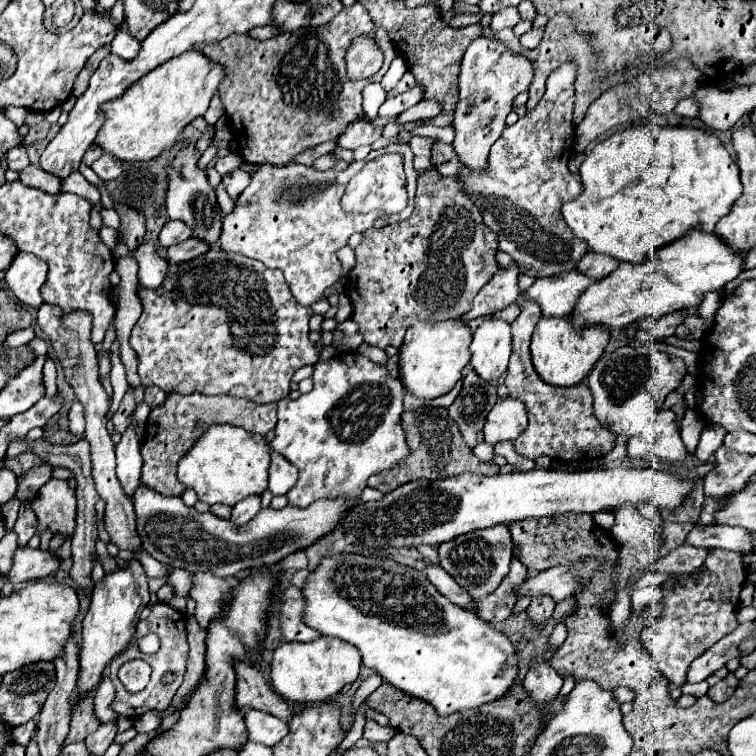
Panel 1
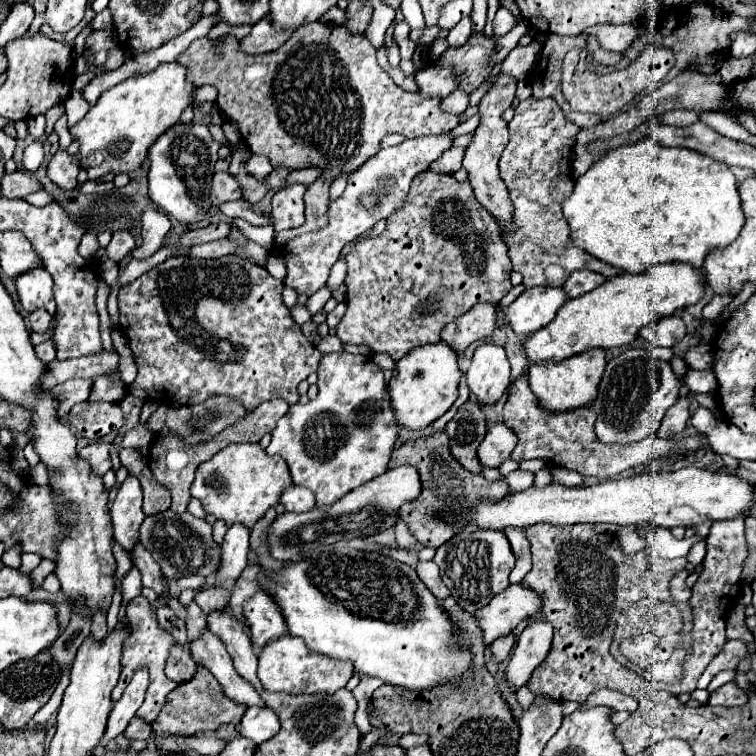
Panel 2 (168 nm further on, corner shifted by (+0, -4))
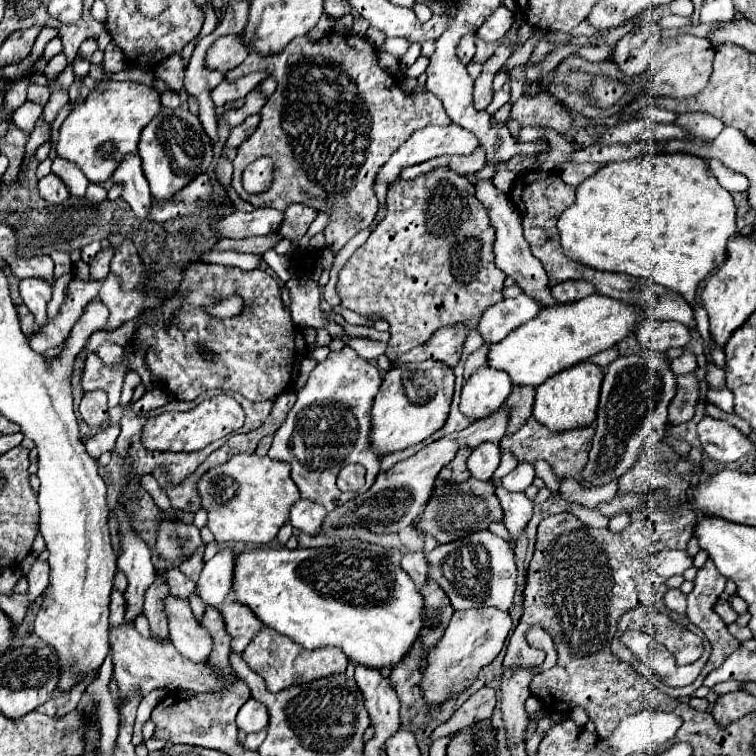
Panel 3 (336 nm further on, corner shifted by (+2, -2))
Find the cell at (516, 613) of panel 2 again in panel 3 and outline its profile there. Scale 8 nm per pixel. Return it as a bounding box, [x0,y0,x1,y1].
[420,607,510,707]

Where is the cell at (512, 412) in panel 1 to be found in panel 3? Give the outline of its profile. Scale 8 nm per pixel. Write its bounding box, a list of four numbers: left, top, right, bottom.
[466,443,500,481]

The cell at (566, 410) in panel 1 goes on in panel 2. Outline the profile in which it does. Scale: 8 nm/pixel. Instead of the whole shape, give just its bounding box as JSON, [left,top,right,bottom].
[504,373,706,477]

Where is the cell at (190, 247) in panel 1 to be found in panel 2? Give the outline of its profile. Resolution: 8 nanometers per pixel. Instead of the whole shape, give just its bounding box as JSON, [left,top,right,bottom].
[188,239,236,259]

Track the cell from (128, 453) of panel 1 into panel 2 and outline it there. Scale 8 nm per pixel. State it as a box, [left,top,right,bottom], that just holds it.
[110,475,146,551]

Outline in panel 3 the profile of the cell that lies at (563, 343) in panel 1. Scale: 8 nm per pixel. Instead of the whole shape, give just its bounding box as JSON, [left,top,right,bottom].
[534,363,604,431]

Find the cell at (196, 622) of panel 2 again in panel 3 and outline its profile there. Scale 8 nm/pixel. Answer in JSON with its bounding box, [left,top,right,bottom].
[168,567,194,597]

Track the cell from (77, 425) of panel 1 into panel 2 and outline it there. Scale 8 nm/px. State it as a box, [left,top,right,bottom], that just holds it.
[88,377,126,401]

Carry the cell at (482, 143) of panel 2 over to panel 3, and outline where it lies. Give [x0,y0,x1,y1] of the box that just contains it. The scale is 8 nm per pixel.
[476,181,558,307]

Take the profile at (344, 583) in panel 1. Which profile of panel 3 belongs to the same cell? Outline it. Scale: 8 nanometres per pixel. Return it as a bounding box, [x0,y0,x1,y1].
[232,545,422,669]

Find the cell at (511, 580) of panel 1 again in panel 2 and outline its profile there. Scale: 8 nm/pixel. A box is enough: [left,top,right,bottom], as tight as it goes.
[504,529,530,583]

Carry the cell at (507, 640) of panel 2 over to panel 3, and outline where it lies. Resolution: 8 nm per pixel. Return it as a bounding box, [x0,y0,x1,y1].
[432,687,496,739]

